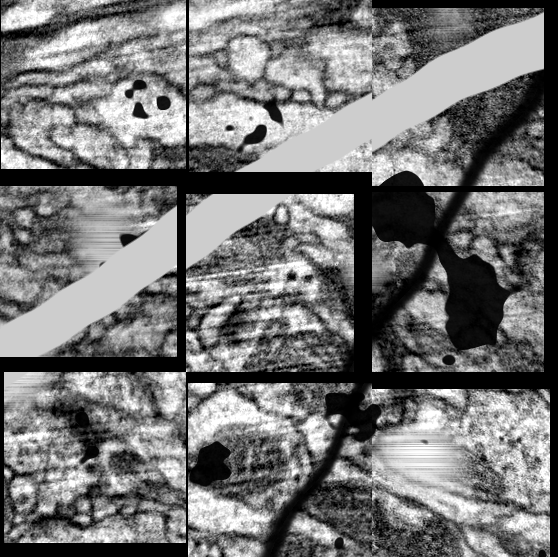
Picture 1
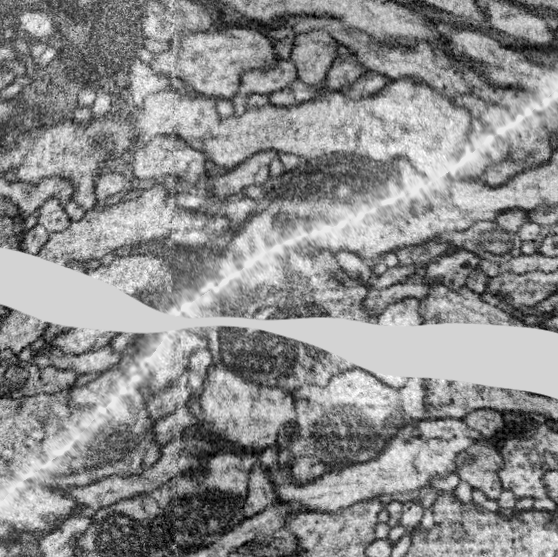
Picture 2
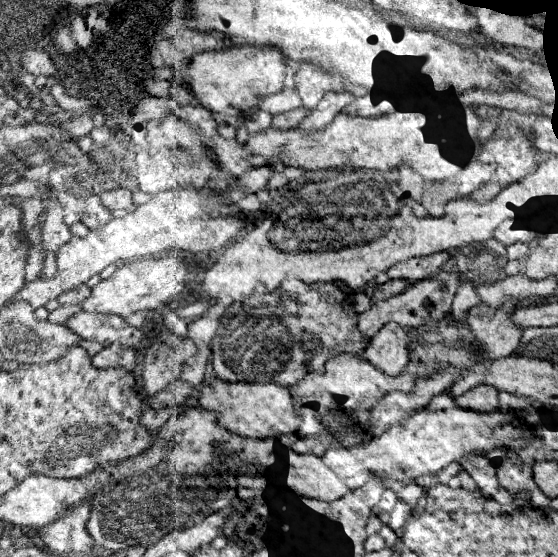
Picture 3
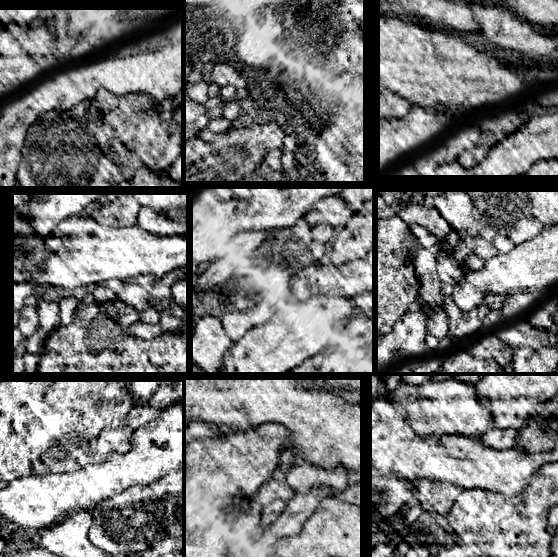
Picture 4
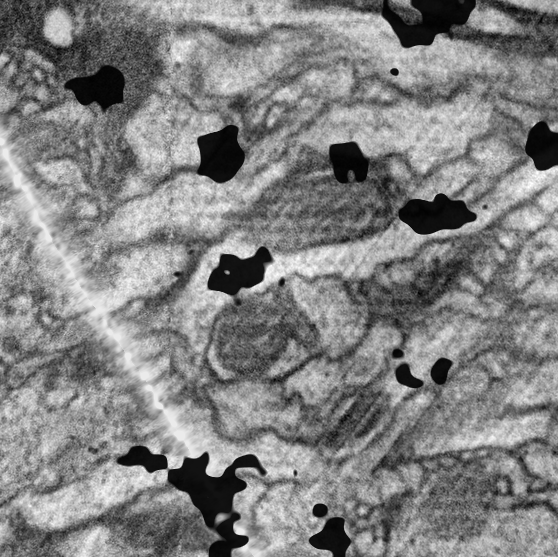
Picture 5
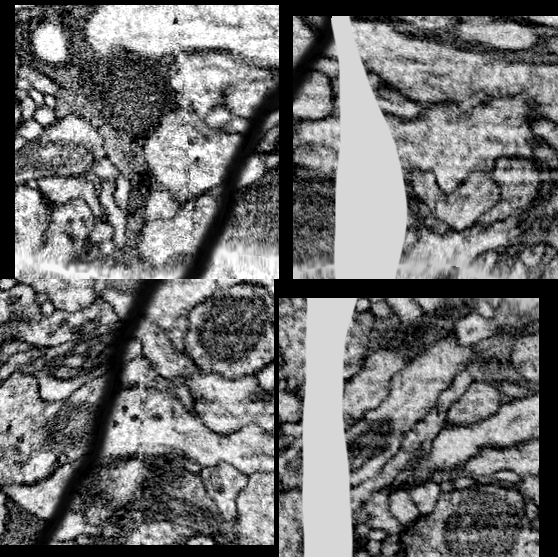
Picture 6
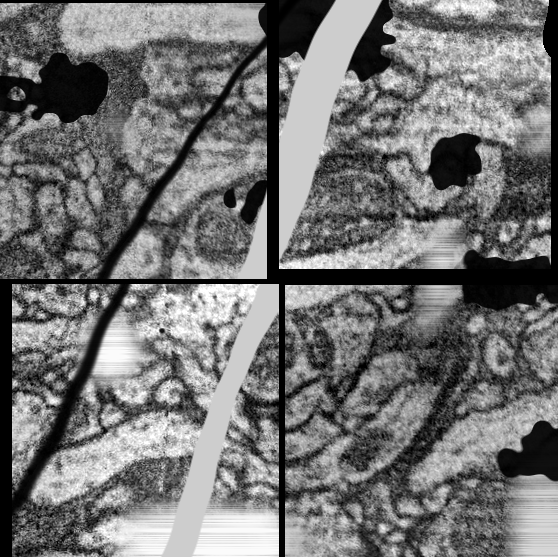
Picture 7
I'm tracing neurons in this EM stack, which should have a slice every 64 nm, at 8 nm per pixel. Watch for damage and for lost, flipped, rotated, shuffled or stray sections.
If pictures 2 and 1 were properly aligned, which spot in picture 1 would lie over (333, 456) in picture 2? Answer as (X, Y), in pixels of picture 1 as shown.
(259, 484)

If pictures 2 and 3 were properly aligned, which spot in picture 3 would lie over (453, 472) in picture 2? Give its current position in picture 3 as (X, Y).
(448, 464)

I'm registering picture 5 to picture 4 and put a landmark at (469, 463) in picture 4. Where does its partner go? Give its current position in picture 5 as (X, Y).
(278, 458)

